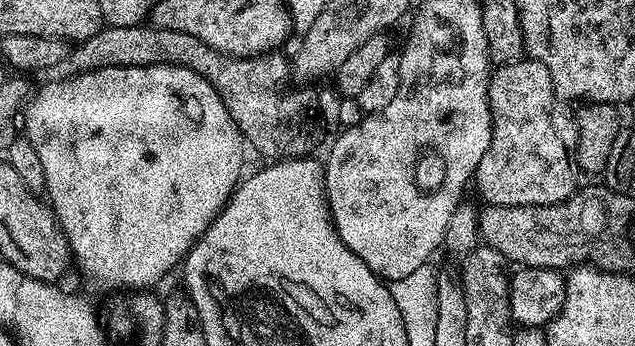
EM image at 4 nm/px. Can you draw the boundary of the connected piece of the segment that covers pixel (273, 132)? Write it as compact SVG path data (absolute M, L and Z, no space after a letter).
M150 25L138 27L102 26L93 37L74 44L65 61L49 65L37 73L40 84L60 83L73 75L84 75L110 67L148 67L149 65L177 65L193 69L205 77L225 101L225 109L241 129L246 146L251 147L263 161L302 159L310 156L323 135L319 124L319 99L307 87L291 87L293 63L279 51L264 55L222 55L205 45L201 37L177 33L177 29L161 29Z

